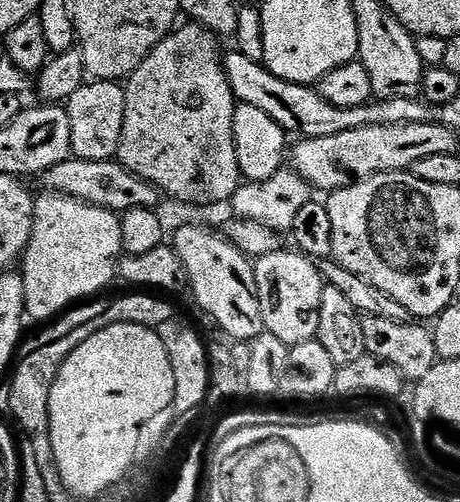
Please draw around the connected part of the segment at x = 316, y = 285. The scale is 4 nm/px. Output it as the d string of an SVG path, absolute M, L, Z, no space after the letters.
M295 249L258 256L254 264L255 290L259 292L266 331L281 337L281 341L288 345L316 338L321 321L321 293L325 286L320 268L308 256Z

